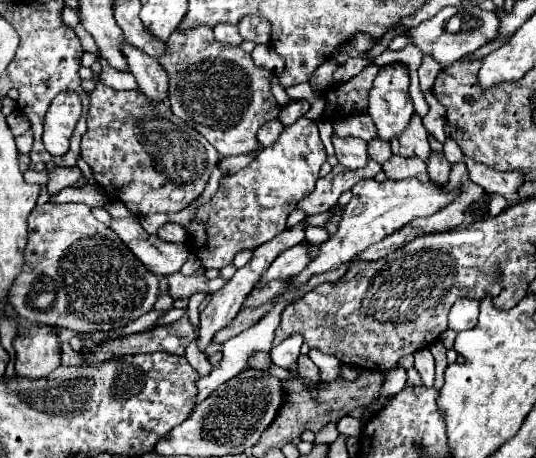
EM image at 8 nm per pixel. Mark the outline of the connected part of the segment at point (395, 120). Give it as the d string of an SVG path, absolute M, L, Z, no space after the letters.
M400 61L386 65L374 79L370 89L368 115L378 127L378 137L384 141L400 135L400 131L408 127L410 117L414 115L408 87L408 67Z

